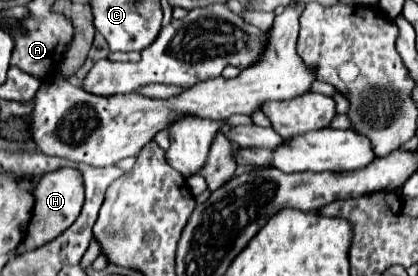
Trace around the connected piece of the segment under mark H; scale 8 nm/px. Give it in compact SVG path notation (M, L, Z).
M63 167L57 171L51 171L47 175L43 175L33 191L35 195L35 209L33 209L33 219L27 227L25 233L25 241L23 247L27 251L33 251L49 241L53 241L55 237L59 237L67 227L71 227L75 223L75 219L81 213L85 195L83 195L83 177L77 169L73 167Z

